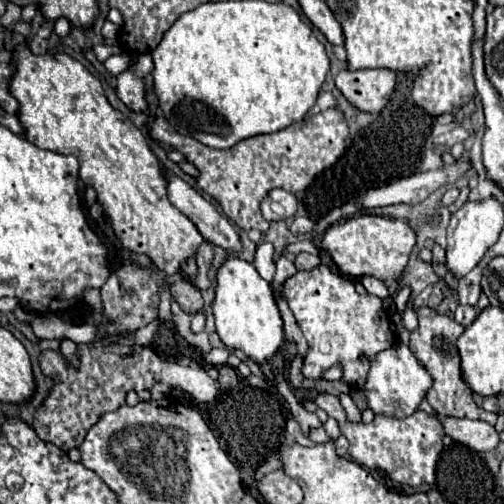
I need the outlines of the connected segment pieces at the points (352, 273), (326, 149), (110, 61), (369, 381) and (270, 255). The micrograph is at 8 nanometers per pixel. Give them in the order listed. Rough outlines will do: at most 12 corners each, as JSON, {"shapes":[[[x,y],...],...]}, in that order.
{"shapes":[[[404,219],[330,225],[322,249],[340,273],[400,281],[416,233]],[[332,107],[308,123],[210,149],[164,117],[150,135],[196,165],[198,187],[244,231],[268,231],[260,201],[294,194],[336,163]],[[112,55],[104,61],[112,75],[128,69],[130,55]],[[408,345],[376,353],[362,387],[376,415],[412,415],[432,385]],[[260,241],[254,267],[262,279],[274,277],[274,245]]]}

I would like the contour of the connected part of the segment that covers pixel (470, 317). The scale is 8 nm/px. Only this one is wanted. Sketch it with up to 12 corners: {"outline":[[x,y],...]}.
{"outline":[[458,305],[454,319],[468,325],[476,319],[478,311],[470,305]]}

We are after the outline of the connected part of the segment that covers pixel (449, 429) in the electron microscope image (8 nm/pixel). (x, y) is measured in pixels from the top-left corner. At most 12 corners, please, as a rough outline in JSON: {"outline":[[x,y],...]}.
{"outline":[[442,417],[454,441],[474,451],[492,451],[498,431],[486,421]]}

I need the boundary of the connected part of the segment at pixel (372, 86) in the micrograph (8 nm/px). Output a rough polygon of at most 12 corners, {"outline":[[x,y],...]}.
{"outline":[[388,69],[340,71],[356,109],[380,113],[396,87]]}

